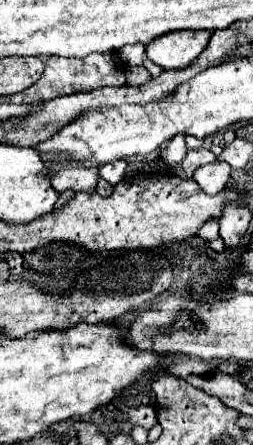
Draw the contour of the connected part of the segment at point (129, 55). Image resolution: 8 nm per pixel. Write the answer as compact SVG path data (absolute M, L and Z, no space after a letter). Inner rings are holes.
M125 45L119 49L121 59L131 67L131 65L141 65L145 59L145 45Z

